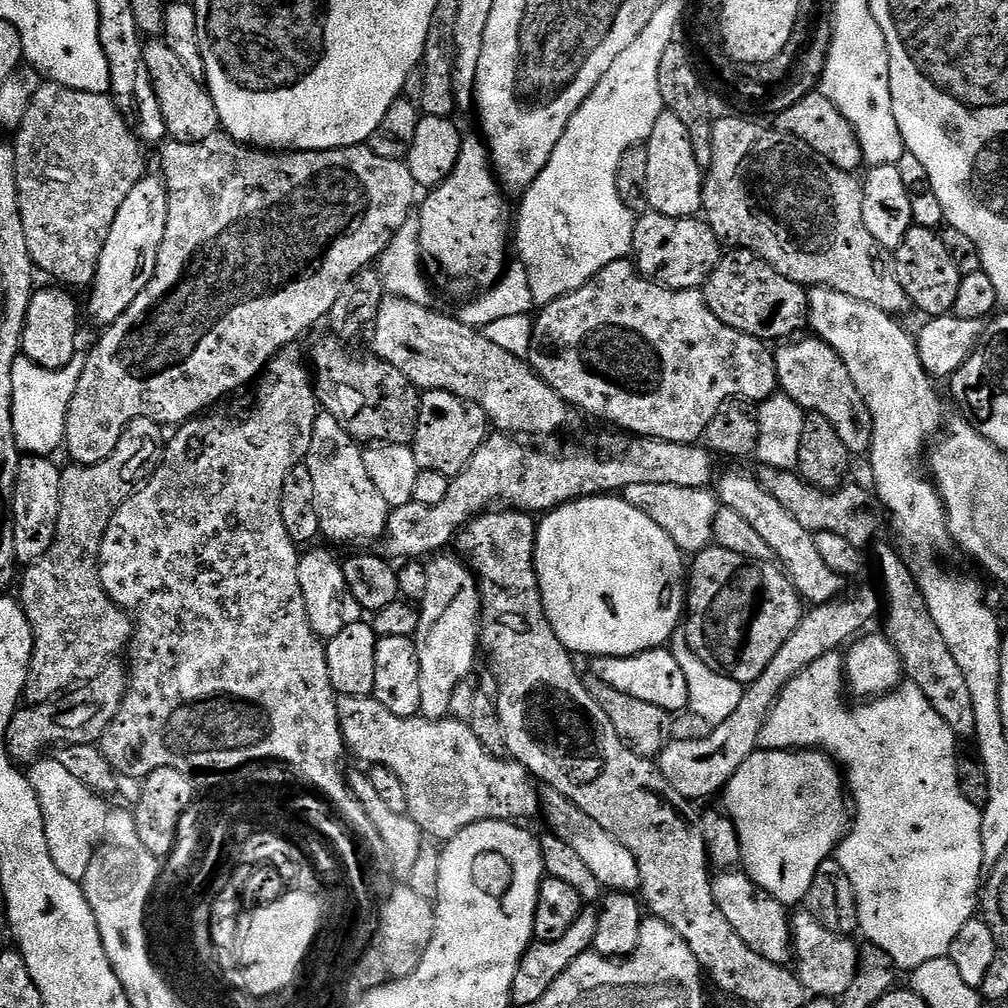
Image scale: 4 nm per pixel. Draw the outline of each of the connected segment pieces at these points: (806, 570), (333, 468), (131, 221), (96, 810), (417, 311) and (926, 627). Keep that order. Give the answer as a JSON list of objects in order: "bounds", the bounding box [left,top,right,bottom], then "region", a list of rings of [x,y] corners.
[{"bounds":[714,472,846,606],"region":[[[740,472],[722,476],[714,484],[714,492],[719,503],[723,507],[735,510],[766,541],[766,546],[770,546],[773,557],[783,568],[788,579],[792,581],[797,592],[800,593],[801,601],[815,606],[837,599],[843,593],[840,591],[846,584],[845,577],[834,574],[834,570],[830,570],[830,566],[826,566],[826,562],[822,562],[818,549],[814,546],[813,533],[808,532],[806,526],[802,526],[802,522],[798,522],[798,518],[786,514],[786,510],[782,510],[782,502],[778,502],[778,498],[774,498],[774,494],[770,494],[764,489],[759,480],[751,475],[743,476]]]},{"bounds":[306,411,390,544],"region":[[[321,411],[314,422],[306,463],[314,481],[320,536],[337,540],[340,544],[356,544],[359,540],[379,541],[388,525],[390,509],[386,498],[378,494],[374,482],[370,482],[370,474],[366,474],[361,445],[346,434],[342,426],[338,426],[338,418],[326,411]]]},{"bounds":[86,174,168,326],"region":[[[145,174],[126,194],[122,206],[118,206],[118,215],[114,218],[114,226],[110,226],[110,234],[106,234],[106,246],[102,246],[102,254],[98,258],[98,270],[94,274],[88,296],[86,312],[99,326],[107,326],[118,322],[126,310],[142,290],[146,290],[146,282],[154,278],[154,266],[158,262],[158,250],[162,246],[162,238],[166,238],[166,214],[168,213],[168,191],[159,175]]]},{"bounds":[26,758,110,882],"region":[[[54,758],[37,760],[27,769],[26,775],[34,786],[34,794],[38,794],[38,802],[42,806],[46,826],[46,846],[50,846],[50,858],[54,858],[54,866],[58,866],[58,870],[62,870],[66,878],[77,882],[83,881],[86,870],[90,867],[90,858],[94,858],[96,848],[104,838],[106,818],[110,811],[109,805],[104,805],[107,804],[105,797],[91,792],[85,784],[78,782],[78,778],[74,778],[74,774],[70,774],[70,770],[66,770],[66,766],[62,766],[62,762]]]},{"bounds":[371,298,574,436],"region":[[[395,298],[385,299],[384,305],[378,310],[374,321],[374,331],[371,333],[371,336],[373,335],[371,351],[374,355],[378,358],[382,358],[386,362],[390,362],[390,366],[402,370],[402,374],[406,374],[406,378],[410,378],[410,382],[414,382],[414,386],[419,388],[421,393],[433,392],[434,390],[446,390],[450,394],[458,394],[458,398],[470,398],[470,402],[478,402],[478,406],[482,406],[482,410],[488,415],[489,425],[501,433],[521,434],[520,432],[525,432],[528,436],[552,436],[555,432],[562,431],[563,428],[571,422],[572,415],[574,415],[572,405],[567,404],[565,400],[533,370],[527,359],[510,354],[510,350],[502,350],[502,346],[494,346],[494,342],[490,342],[490,338],[486,338],[481,329],[462,325],[456,320],[455,315],[448,313],[447,316],[444,312],[435,312],[434,309],[428,307],[429,305],[427,303],[415,304],[409,300],[397,300]]]},{"bounds":[876,544,975,737],"region":[[[888,544],[877,550],[876,560],[880,563],[880,584],[884,587],[882,635],[894,646],[903,675],[914,686],[918,686],[918,690],[922,690],[926,698],[930,698],[930,706],[938,710],[938,715],[945,720],[946,726],[950,726],[956,737],[975,737],[974,706],[970,690],[966,686],[966,677],[962,675],[962,669],[954,659],[954,654],[950,654],[950,646],[946,646],[934,618],[930,618],[930,610],[922,598],[919,586],[916,585],[916,575],[912,573],[909,561],[904,561]]]}]

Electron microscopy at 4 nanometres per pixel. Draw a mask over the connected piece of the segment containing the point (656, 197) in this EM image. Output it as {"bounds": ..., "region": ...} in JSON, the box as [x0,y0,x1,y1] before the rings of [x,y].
{"bounds":[646,111,706,220],"region":[[[664,111],[654,122],[650,138],[646,141],[646,198],[648,207],[658,214],[666,214],[675,220],[692,218],[703,209],[702,194],[706,176],[698,158],[694,158],[694,146],[690,146],[690,134],[673,112]]]}

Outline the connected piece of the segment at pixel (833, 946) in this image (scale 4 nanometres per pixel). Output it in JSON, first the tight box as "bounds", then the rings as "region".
{"bounds":[791,910,858,998],"region":[[[800,910],[800,913],[791,917],[792,925],[792,955],[794,957],[794,971],[800,978],[800,984],[803,986],[805,993],[811,994],[816,998],[839,998],[850,986],[850,982],[854,982],[854,974],[858,958],[858,944],[855,939],[847,936],[839,936],[830,930],[826,930],[826,926],[822,926],[822,922],[814,919],[806,910]]]}

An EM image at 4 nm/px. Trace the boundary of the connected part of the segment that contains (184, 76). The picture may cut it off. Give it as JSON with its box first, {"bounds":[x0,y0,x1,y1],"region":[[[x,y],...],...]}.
{"bounds":[144,38,220,142],"region":[[[152,38],[145,43],[144,61],[150,74],[150,82],[154,86],[154,94],[158,94],[158,106],[162,106],[162,118],[166,122],[166,130],[171,139],[178,142],[202,142],[202,138],[210,138],[220,128],[218,110],[212,101],[212,95],[201,81],[186,70],[174,50],[162,38]]]}

